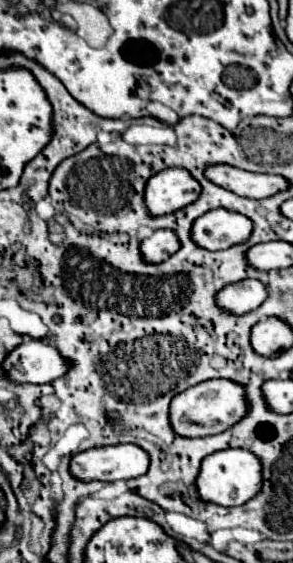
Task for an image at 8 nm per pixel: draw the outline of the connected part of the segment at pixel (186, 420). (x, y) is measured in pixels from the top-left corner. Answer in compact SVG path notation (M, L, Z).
M212 379L198 383L180 395L176 395L170 403L170 421L172 429L184 437L206 437L216 435L248 415L248 399L244 393L244 385L228 379Z

